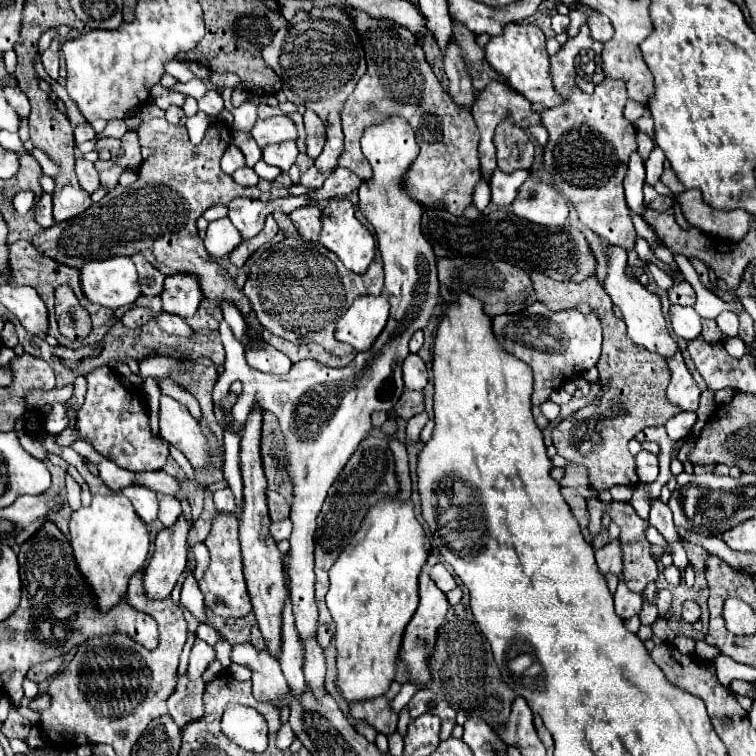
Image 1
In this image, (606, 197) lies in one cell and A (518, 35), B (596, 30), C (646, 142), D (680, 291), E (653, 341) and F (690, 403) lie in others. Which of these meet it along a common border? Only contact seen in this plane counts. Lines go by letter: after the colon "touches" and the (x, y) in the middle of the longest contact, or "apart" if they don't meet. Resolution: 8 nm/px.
A: touches (553, 87)
B: touches (589, 32)
C: touches (636, 141)
D: apart
E: touches (617, 245)
F: apart

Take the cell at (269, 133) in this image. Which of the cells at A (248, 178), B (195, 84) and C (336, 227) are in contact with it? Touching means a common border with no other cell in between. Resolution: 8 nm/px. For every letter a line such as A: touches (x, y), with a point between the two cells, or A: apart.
A: apart
B: apart
C: apart

